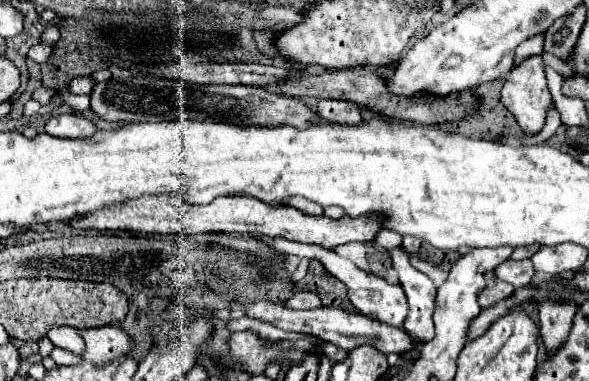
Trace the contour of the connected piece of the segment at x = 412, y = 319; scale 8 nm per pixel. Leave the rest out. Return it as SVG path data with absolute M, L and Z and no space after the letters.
M394 248L390 254L410 306L404 330L420 342L430 342L434 338L432 314L436 310L436 286L426 274L412 268L408 254L402 248Z

